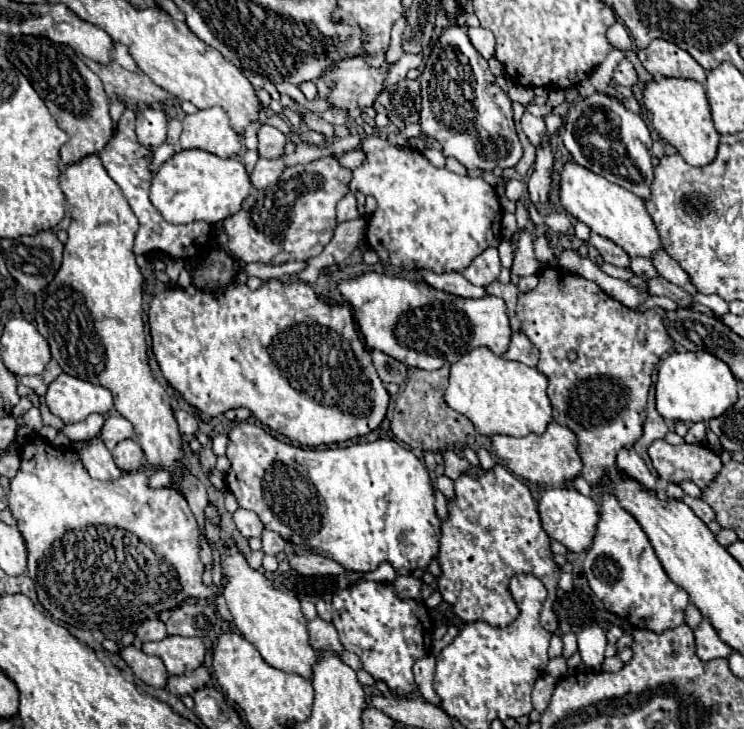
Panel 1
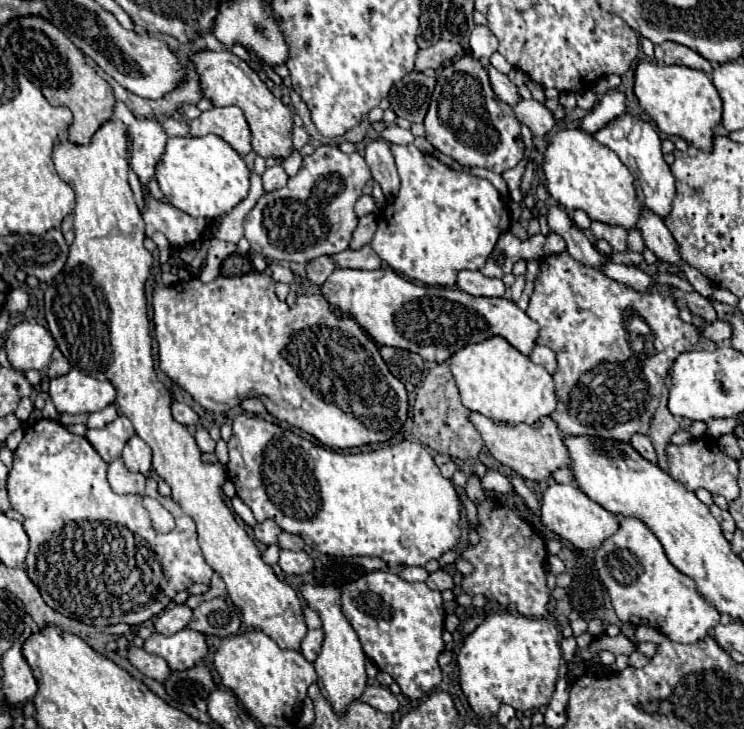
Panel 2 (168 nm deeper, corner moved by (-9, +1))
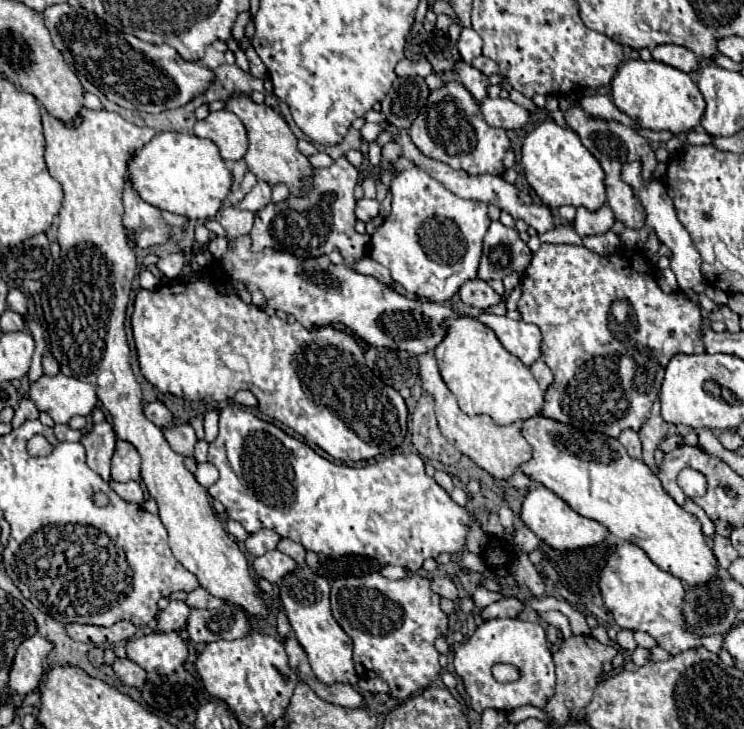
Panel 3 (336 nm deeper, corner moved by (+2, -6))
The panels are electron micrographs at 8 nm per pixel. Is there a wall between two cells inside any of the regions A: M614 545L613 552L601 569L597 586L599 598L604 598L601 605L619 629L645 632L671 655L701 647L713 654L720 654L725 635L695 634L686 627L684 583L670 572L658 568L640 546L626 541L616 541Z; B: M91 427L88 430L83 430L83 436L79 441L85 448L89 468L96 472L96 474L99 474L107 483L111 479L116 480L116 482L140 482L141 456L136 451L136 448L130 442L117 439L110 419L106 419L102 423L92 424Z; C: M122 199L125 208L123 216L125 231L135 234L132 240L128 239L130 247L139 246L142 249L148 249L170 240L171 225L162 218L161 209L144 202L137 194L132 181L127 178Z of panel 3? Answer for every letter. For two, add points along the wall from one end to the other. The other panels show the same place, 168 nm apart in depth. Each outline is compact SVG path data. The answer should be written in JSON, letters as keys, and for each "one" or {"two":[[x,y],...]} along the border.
{"A":"one","B":{"two":[[117,439],[110,459],[111,478]]},"C":"one"}

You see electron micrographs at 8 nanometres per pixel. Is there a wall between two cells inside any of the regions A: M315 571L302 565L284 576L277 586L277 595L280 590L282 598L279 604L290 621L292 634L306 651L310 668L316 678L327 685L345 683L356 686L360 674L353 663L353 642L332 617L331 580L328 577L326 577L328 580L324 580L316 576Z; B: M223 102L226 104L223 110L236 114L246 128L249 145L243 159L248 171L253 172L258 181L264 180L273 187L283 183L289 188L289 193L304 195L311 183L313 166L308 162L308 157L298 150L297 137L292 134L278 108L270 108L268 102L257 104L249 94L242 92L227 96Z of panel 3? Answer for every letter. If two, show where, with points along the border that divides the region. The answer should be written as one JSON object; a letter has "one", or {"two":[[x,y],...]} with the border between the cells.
{"A":"one","B":"one"}

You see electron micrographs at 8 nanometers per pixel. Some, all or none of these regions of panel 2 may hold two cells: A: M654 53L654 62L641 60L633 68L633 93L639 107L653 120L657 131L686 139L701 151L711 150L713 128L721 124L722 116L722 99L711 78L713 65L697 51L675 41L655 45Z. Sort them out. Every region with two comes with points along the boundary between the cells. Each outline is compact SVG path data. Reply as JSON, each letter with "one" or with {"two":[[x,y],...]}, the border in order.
{"A":{"two":[[655,61],[665,64],[683,64],[702,70],[710,75]]}}

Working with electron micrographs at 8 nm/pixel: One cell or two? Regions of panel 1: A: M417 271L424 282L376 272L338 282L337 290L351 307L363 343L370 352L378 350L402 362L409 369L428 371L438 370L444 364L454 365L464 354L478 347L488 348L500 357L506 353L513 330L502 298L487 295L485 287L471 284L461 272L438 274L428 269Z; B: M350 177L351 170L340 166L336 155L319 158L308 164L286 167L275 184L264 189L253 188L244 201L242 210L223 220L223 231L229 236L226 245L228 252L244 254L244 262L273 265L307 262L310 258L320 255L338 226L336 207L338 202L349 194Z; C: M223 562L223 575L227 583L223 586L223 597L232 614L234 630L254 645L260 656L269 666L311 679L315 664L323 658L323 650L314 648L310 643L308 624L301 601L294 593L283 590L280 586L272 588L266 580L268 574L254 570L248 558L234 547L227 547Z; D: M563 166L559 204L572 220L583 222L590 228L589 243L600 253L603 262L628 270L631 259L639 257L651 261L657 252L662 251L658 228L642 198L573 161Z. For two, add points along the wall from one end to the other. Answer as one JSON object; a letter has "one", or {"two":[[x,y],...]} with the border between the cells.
{"A":{"two":[[424,282],[436,289],[461,297],[476,298],[486,295]]},"B":"one","C":"one","D":{"two":[[591,233],[598,233],[611,239],[630,259]]}}

